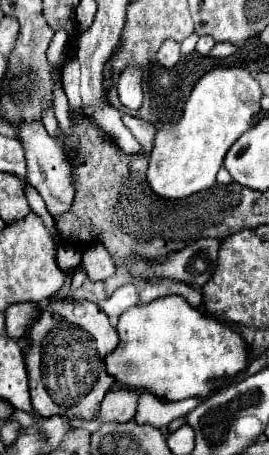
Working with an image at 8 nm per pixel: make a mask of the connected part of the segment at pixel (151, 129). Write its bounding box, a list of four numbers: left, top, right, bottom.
[122,115,158,153]

